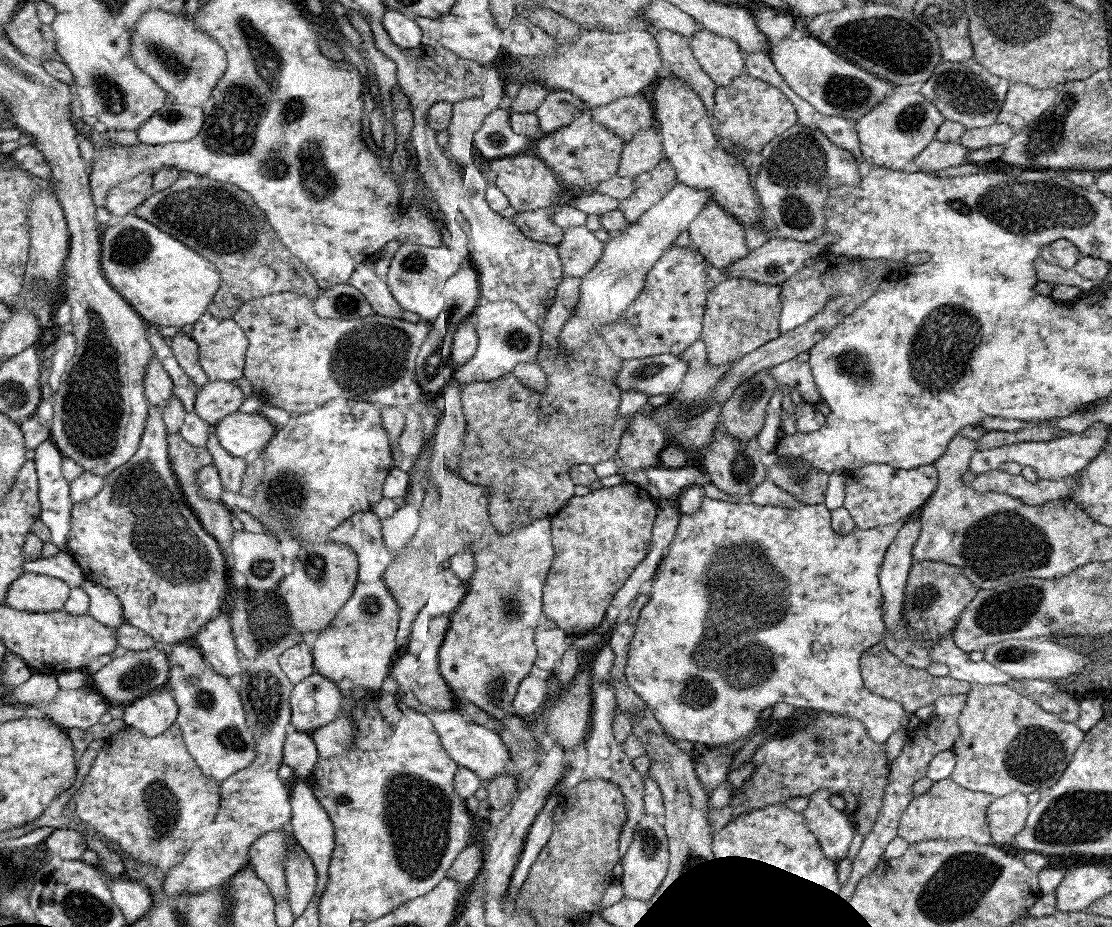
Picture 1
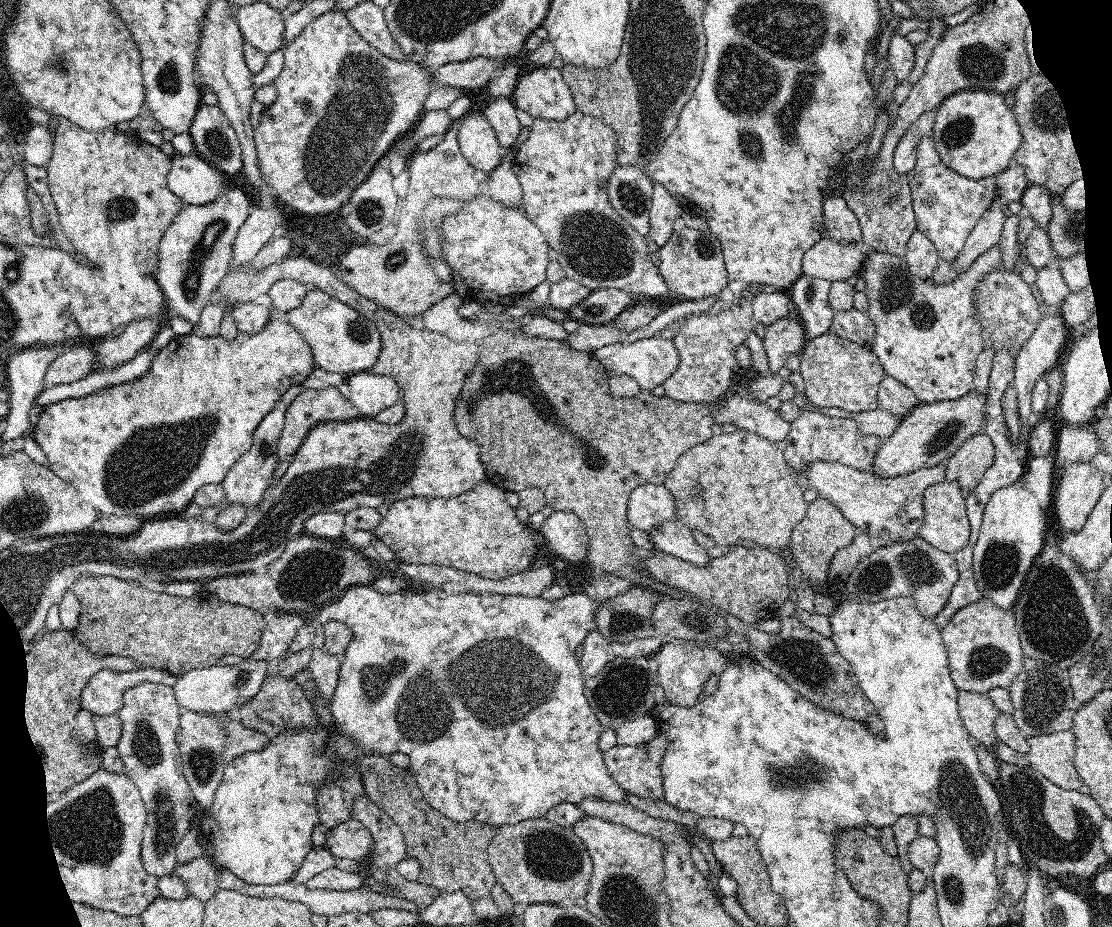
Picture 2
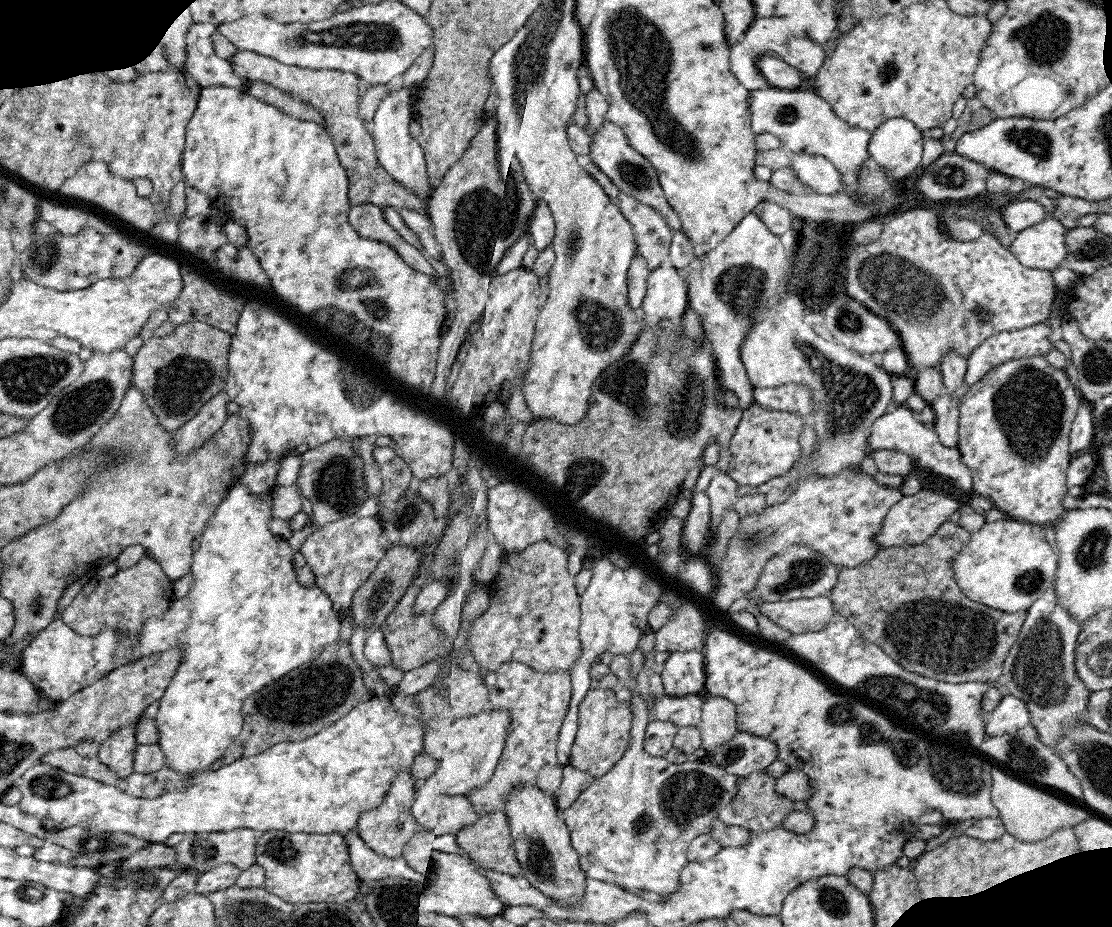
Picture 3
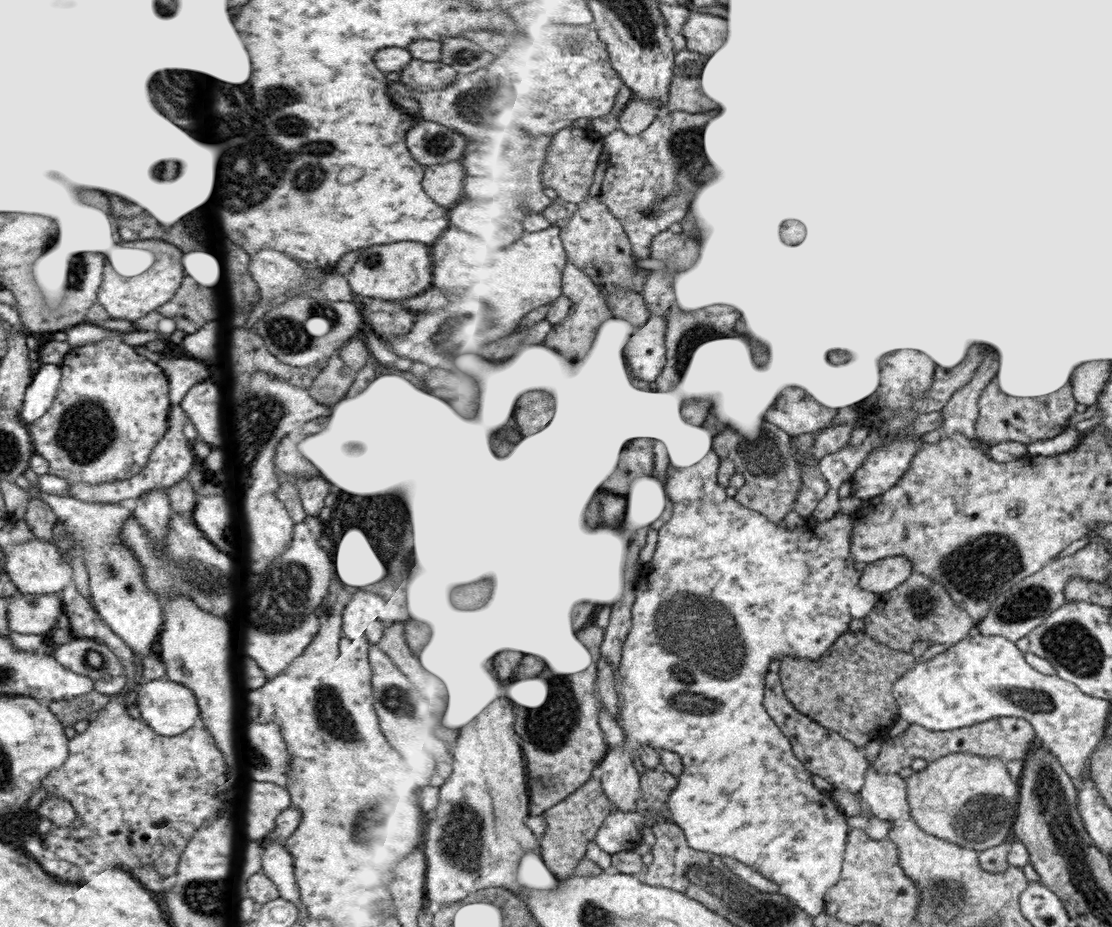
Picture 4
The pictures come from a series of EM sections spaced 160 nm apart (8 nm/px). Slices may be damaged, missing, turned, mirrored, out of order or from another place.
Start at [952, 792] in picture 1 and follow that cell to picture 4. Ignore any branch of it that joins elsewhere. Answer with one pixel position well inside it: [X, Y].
[986, 899]

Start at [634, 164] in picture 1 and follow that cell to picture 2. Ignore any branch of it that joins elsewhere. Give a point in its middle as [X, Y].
[877, 421]

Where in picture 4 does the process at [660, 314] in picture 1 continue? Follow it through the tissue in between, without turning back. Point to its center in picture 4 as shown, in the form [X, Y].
[594, 242]

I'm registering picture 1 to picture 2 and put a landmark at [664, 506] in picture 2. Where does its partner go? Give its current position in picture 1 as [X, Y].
[638, 365]

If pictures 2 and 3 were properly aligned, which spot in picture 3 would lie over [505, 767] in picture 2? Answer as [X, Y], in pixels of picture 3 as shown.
[279, 352]

